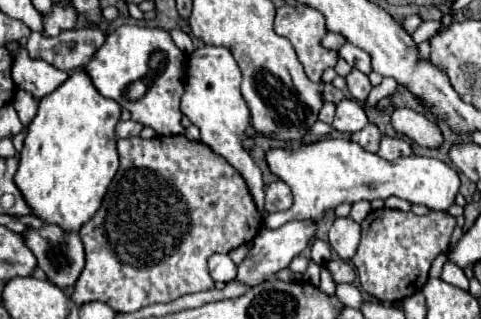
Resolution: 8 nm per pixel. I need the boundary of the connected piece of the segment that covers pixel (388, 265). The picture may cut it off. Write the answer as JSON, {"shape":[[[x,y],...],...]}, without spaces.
{"shape":[[[373,210],[361,222],[361,244],[351,262],[357,268],[361,288],[381,302],[403,300],[419,292],[427,278],[431,262],[449,246],[455,218],[449,212],[429,212],[417,216],[401,210]]]}

